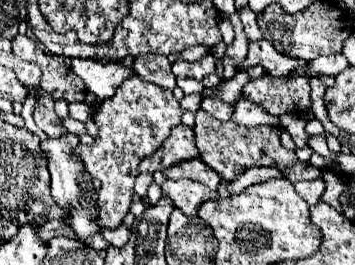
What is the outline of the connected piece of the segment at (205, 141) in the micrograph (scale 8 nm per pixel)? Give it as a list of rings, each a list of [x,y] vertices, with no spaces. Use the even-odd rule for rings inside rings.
[[[197,110],[197,120],[195,120],[195,138],[197,138],[197,148],[201,152],[201,160],[213,168],[221,178],[225,180],[235,180],[241,172],[245,172],[247,168],[253,168],[257,164],[269,164],[269,166],[277,166],[281,168],[283,176],[289,182],[301,182],[301,180],[315,180],[321,178],[321,170],[315,166],[309,166],[305,162],[299,162],[295,152],[285,150],[279,142],[279,128],[273,126],[255,126],[255,128],[247,128],[247,126],[239,126],[235,122],[223,122],[217,120],[215,116],[207,114],[205,110]]]

